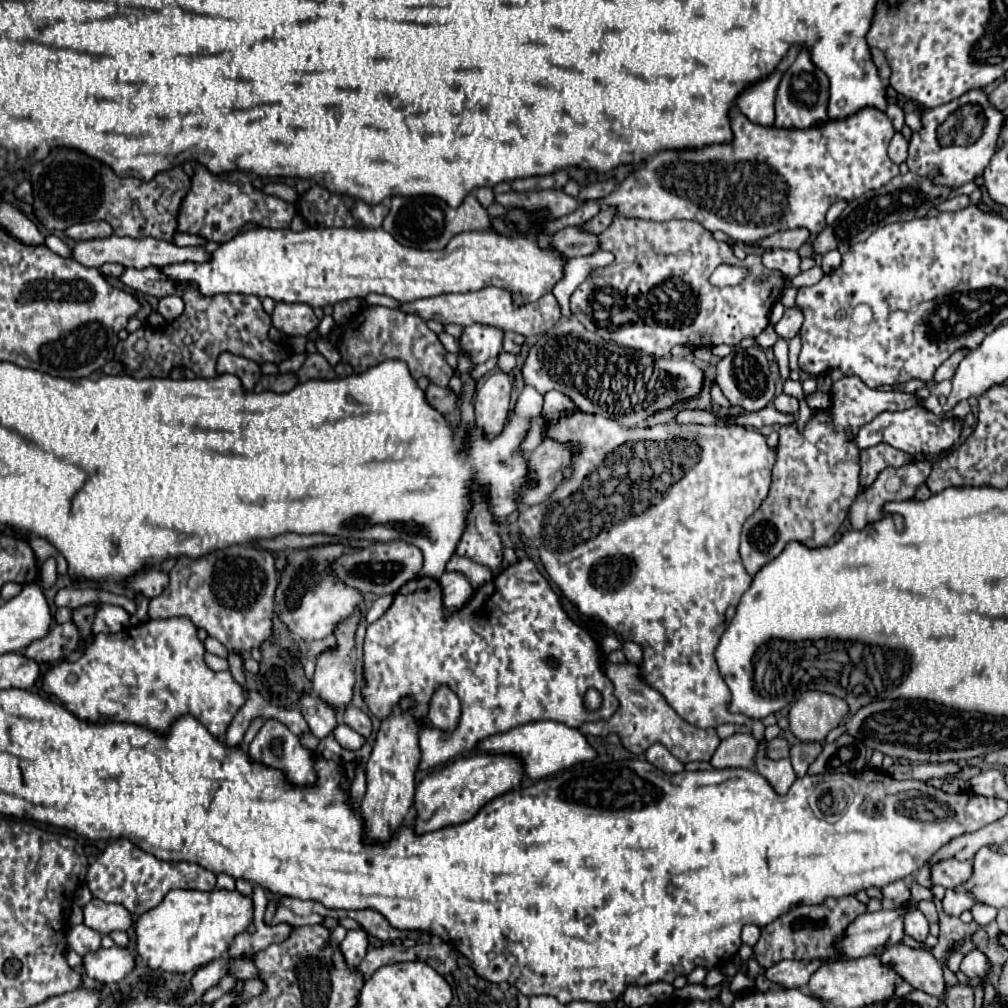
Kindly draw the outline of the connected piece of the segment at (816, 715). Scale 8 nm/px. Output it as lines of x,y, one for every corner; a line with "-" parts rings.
806,690
790,708
790,730
800,742
824,742
826,734
844,722
846,714
848,706
842,698

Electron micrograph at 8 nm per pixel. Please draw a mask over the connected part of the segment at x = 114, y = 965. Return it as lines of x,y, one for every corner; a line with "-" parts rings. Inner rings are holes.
120,946
108,950
100,948
96,952
84,954
82,964
90,978
104,984
114,984
120,982
134,968
134,956

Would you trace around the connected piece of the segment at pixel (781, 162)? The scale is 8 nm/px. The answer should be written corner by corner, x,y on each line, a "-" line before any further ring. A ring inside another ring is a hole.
732,108
730,110
730,122
732,122
732,130
734,130
734,142
732,144
712,144
712,146
706,146
706,148
702,148
702,150
666,150
666,152
658,152
658,154
654,154
654,156
650,156
646,162
644,162
644,166
640,168
640,170
636,170
634,174
630,174
622,184
620,184
620,188
616,190
616,192
612,192
610,196
606,196
604,200
598,200
598,202
604,202
604,204
614,204
616,208
618,208
618,216
626,216
626,218
644,218
644,220
654,220
654,222
666,222
666,220
698,220
706,230
710,230
710,232
716,232
716,230
720,230
720,232
724,232
724,234
728,234
730,238
734,238
734,240
738,240
738,242
744,242
744,244
750,244
750,242
756,242
756,240
760,240
760,238
766,238
766,236
770,236
770,234
774,234
774,232
780,232
780,230
792,230
792,228
806,228
806,230
810,230
812,234
818,234
822,228
824,228
824,222
826,222
826,212
828,212
828,208
830,208
830,204
834,204
836,200
856,200
856,198
860,198
864,192
868,192
868,190
878,190
878,188
882,188
888,180
892,180
896,174
898,174
898,166
888,158
888,144
890,144
890,138
894,136
894,128
892,128
892,122
890,122
890,118
886,116
886,112
882,112
882,110
876,110
876,108
862,108
860,112
856,112
856,114
852,114
852,118
844,118
844,120
828,120
828,122
824,122
822,126
816,126
816,128
810,128
810,130
786,130
786,128
774,128
774,126
760,126
760,124
754,124
754,122
750,122
744,114
740,114
740,110
738,108

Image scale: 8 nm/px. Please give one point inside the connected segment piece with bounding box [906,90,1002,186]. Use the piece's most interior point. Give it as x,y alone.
952,165

